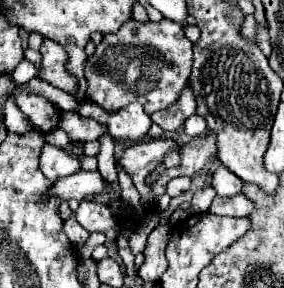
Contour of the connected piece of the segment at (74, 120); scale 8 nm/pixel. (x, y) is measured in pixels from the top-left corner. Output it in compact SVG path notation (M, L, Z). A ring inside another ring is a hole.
M62 112L60 114L60 130L64 130L72 142L90 142L90 140L98 140L106 130L88 118L78 116L76 112Z

